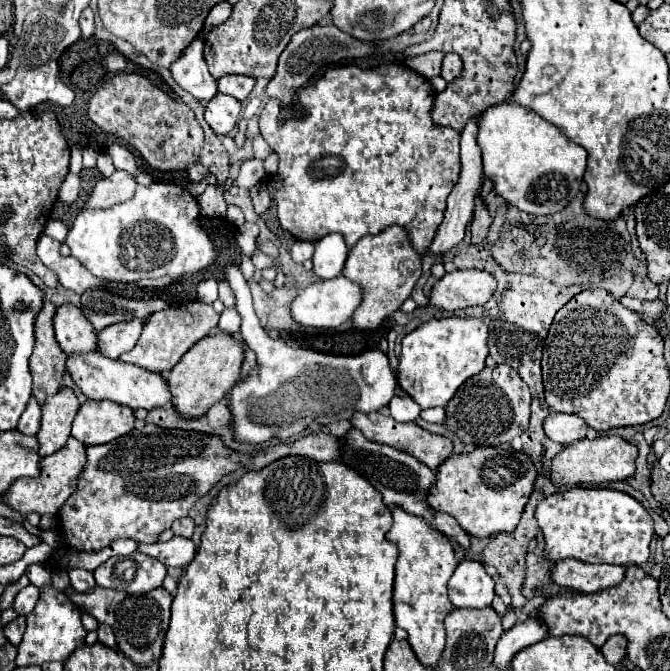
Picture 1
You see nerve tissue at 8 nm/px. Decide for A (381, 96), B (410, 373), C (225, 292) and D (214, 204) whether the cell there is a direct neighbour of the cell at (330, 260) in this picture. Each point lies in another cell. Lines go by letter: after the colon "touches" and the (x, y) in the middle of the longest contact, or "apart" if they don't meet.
A: touches (334, 232)
B: apart
C: apart
D: apart

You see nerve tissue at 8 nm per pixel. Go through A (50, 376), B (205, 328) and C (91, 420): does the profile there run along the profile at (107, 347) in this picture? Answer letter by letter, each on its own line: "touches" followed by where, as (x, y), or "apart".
A: apart
B: touches (138, 337)
C: apart

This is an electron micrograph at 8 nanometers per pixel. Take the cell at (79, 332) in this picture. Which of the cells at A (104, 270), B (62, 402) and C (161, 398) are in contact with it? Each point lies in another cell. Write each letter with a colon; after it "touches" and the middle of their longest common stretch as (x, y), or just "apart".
A: apart
B: apart
C: touches (83, 352)

